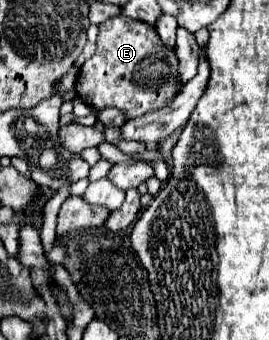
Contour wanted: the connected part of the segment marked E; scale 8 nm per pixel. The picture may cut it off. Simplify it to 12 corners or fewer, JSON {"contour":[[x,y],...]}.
{"contour":[[127,16],[99,24],[75,92],[139,118],[183,90],[179,58]]}

